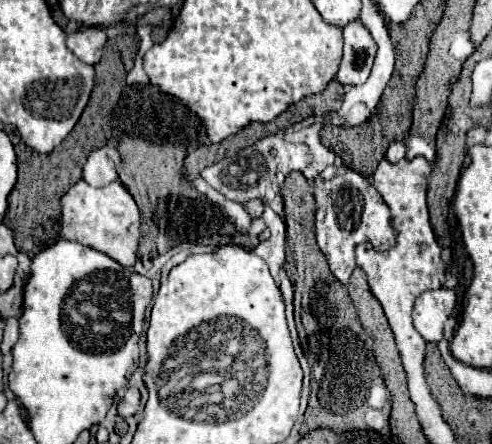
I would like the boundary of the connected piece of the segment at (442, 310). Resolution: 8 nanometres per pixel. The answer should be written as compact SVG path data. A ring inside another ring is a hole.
M435 289L421 293L413 307L413 325L419 335L429 343L439 343L439 339L443 339L447 311L451 311L453 307L455 291L451 289Z

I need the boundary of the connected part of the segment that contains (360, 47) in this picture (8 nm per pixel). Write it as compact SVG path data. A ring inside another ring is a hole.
M359 19L343 27L343 39L343 59L335 81L341 85L363 85L373 65L375 41Z

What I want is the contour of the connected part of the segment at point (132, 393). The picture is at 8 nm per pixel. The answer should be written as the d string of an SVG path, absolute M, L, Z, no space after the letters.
M129 387L129 389L125 391L125 395L123 395L123 399L119 401L117 411L119 411L119 415L121 415L123 419L127 419L127 417L135 415L137 409L139 409L139 391L137 391L137 387Z

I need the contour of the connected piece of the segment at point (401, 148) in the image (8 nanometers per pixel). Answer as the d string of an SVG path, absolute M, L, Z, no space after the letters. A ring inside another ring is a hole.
M395 141L395 143L391 143L391 147L387 149L385 157L387 157L389 163L397 163L397 161L401 161L401 159L405 157L405 143L403 143L403 141Z

